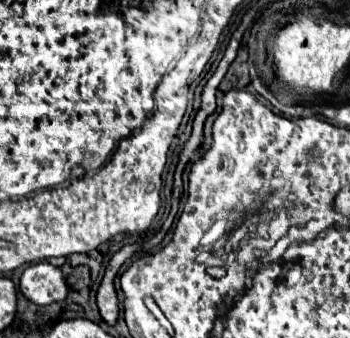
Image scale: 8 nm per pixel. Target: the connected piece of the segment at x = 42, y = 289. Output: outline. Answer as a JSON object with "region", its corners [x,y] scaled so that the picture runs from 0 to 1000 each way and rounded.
{"region":[[[114,775],[69,799],[57,822],[57,864],[103,902],[123,893],[166,893],[194,876],[194,840],[171,793]]]}

